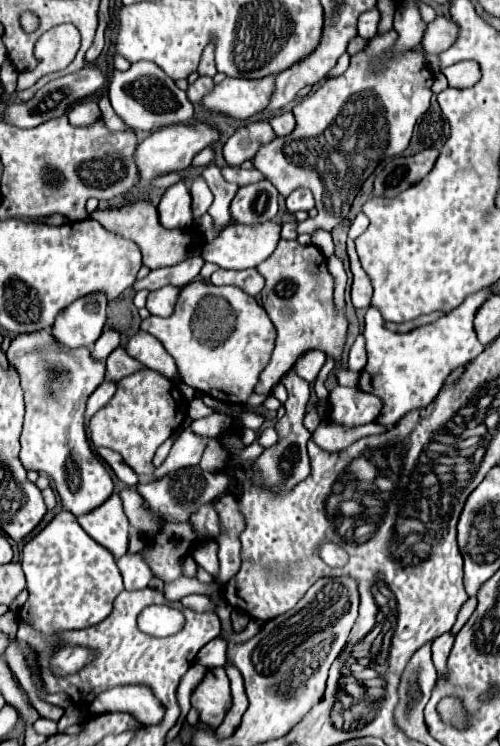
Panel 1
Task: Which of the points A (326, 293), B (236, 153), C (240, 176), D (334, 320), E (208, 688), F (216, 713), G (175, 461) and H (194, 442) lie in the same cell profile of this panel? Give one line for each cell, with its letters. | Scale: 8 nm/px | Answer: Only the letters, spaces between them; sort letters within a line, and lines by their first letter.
A D
B
C
E F
G H

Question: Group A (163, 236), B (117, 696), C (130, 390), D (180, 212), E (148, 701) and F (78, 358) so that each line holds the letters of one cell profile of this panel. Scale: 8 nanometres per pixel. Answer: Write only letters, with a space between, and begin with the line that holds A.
A
B E
C
D
F

